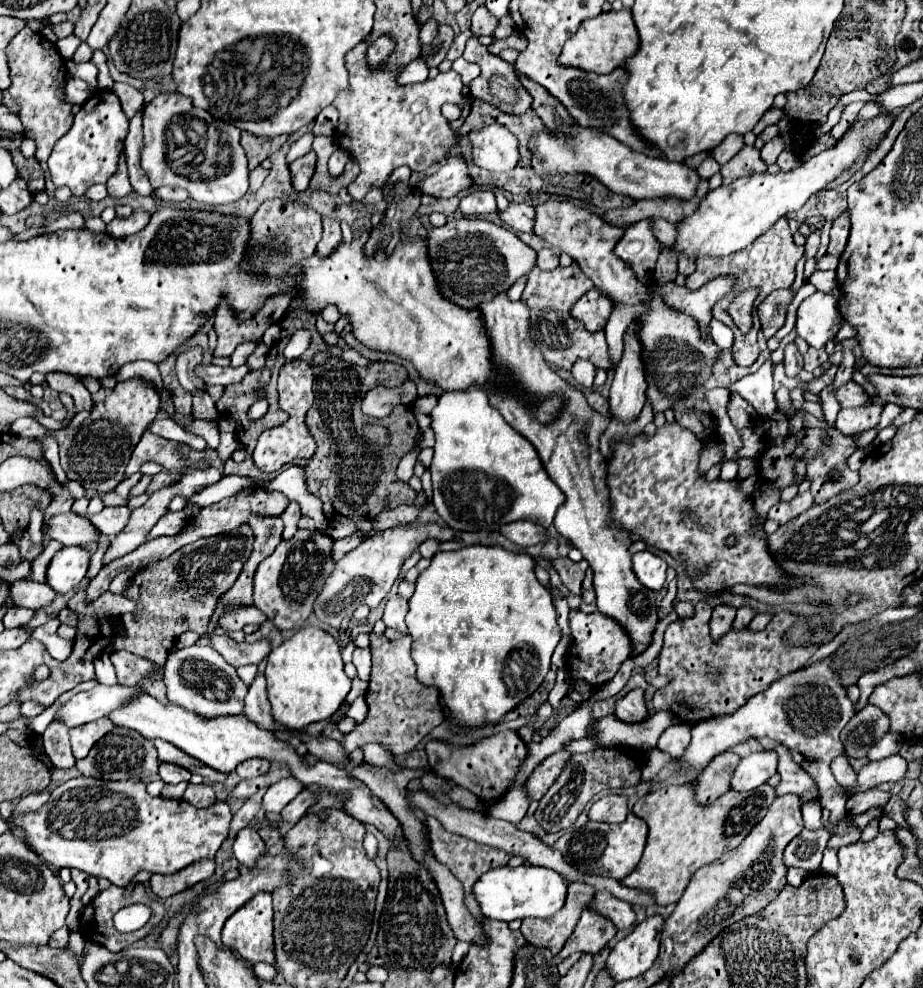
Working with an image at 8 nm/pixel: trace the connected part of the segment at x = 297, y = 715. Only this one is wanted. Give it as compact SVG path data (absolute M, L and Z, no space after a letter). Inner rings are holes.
M314 626L298 630L292 638L274 648L268 656L264 676L274 718L294 730L330 718L352 686L352 680L344 674L344 662L336 638Z

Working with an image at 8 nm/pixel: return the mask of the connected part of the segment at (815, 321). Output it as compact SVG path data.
M840 288L832 292L816 292L806 298L796 316L796 332L812 348L824 348L826 342L834 340L842 328L840 312Z

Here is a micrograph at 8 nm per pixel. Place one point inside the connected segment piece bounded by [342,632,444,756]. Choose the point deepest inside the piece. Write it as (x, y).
(401, 711)

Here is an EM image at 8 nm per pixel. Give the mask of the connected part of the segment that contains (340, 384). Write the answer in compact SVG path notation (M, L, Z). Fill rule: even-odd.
M338 358L338 364L332 360L332 370L324 372L324 414L322 406L316 402L308 410L306 418L306 426L312 432L318 450L312 460L296 459L291 464L305 466L306 488L322 500L322 512L328 520L332 520L334 514L350 520L374 520L386 508L384 498L390 500L388 508L398 508L402 504L414 502L416 492L396 476L398 462L416 448L418 422L410 406L400 404L382 420L370 418L360 410L366 392L376 386L396 386L404 380L406 370L390 362L374 362L360 368L356 364L346 364ZM366 424L380 424L390 428L390 442L386 446L378 446L370 440L364 440Z

